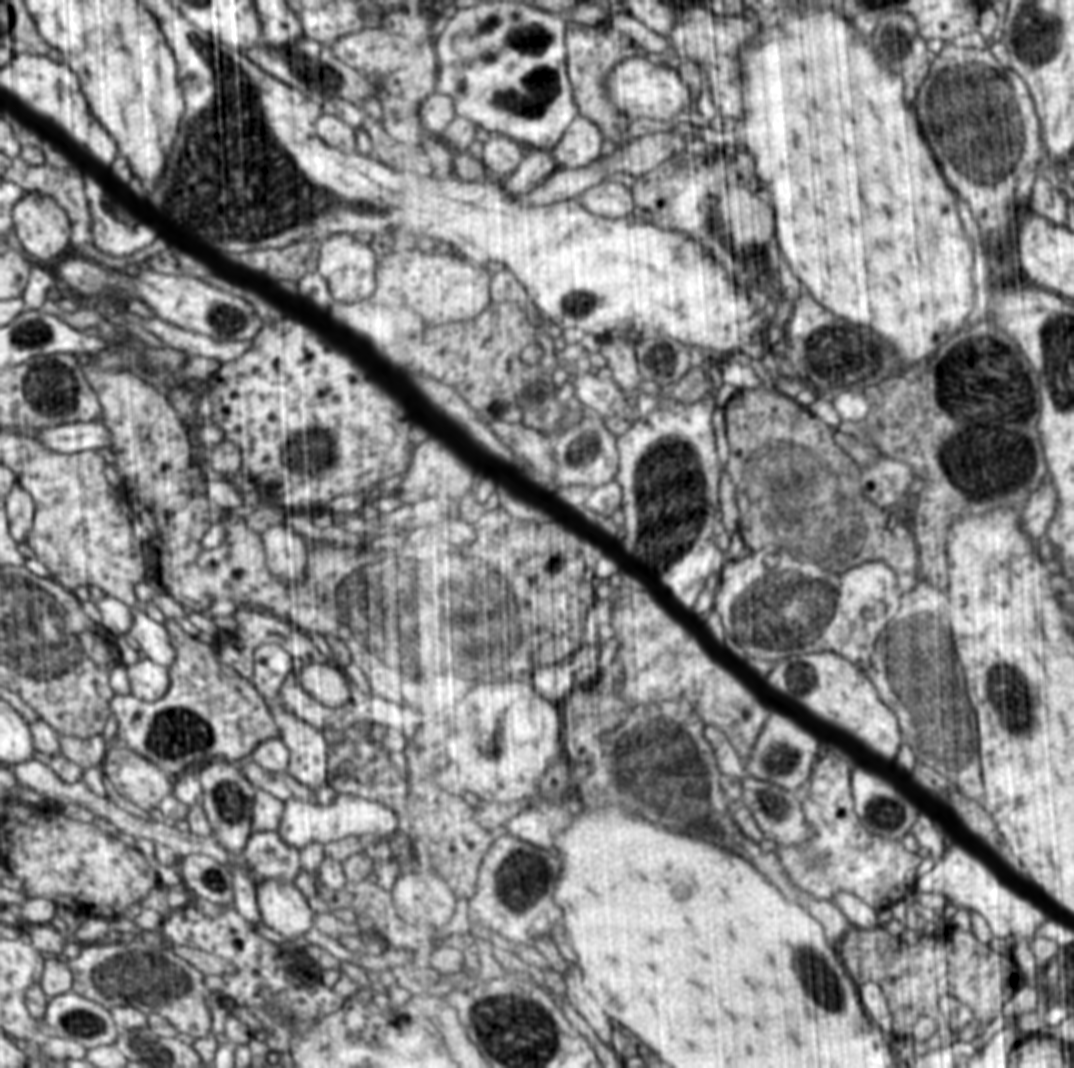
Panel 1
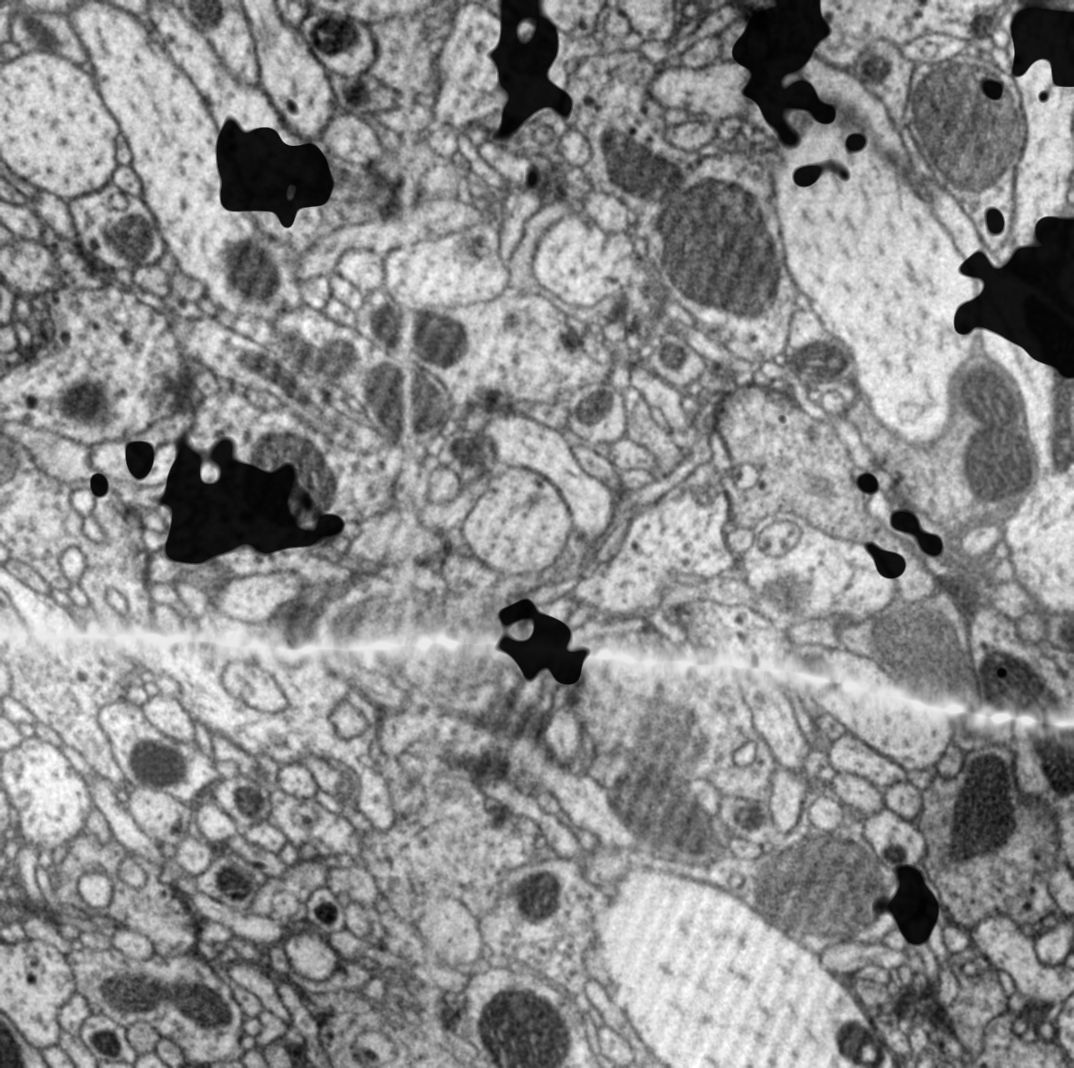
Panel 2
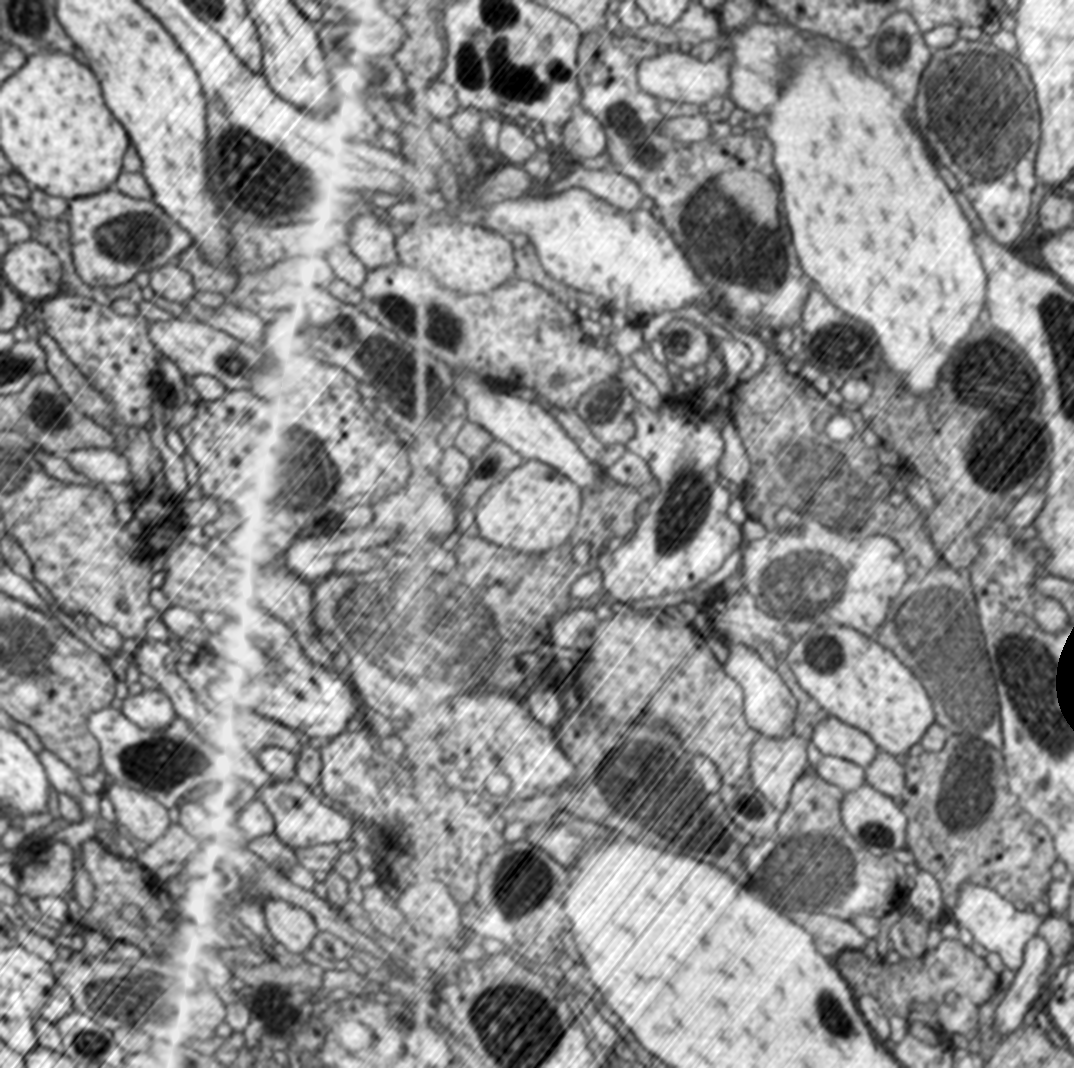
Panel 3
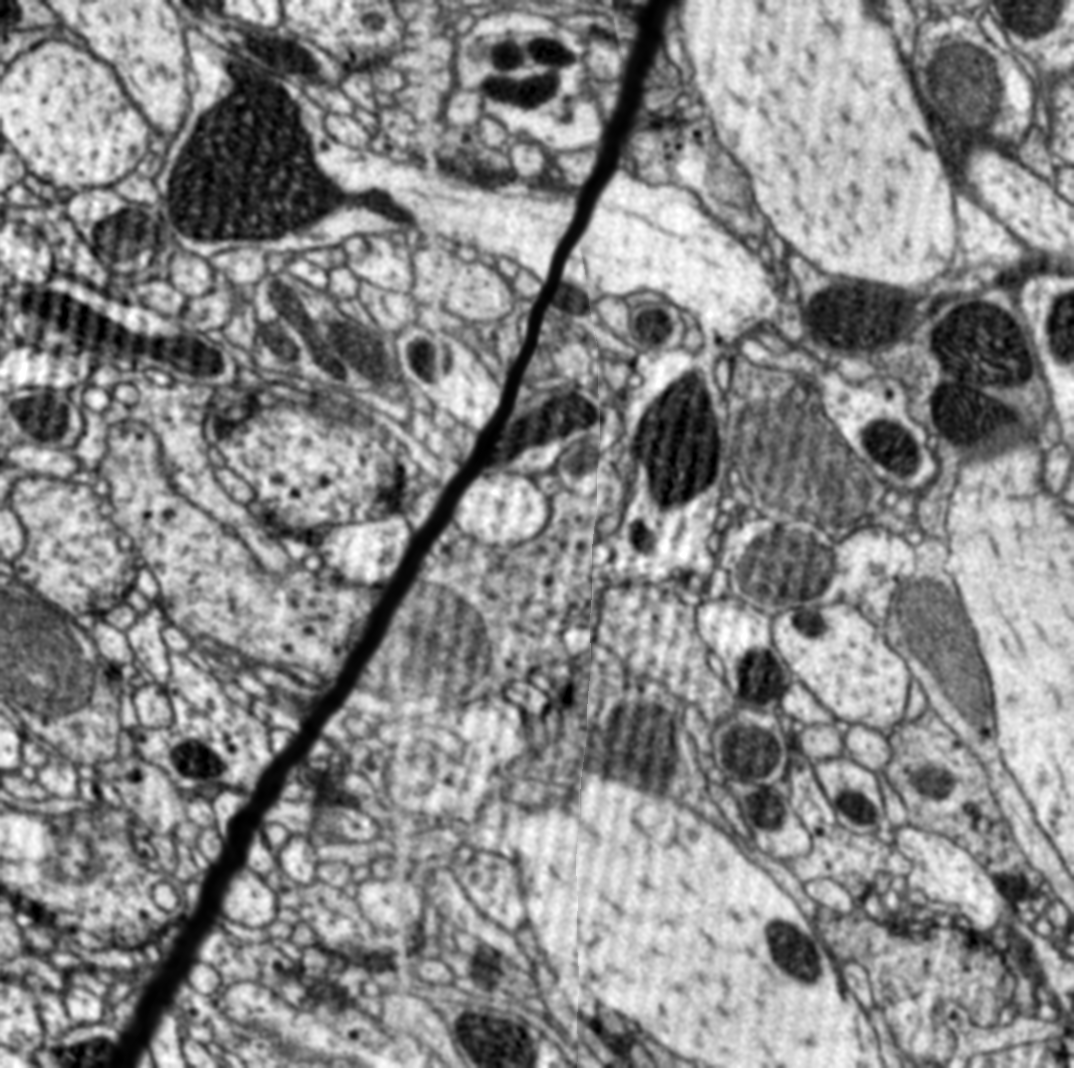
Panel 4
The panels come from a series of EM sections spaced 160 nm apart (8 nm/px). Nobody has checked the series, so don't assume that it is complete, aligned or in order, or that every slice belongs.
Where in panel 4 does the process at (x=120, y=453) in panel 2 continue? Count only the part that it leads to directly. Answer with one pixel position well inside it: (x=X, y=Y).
(x=59, y=464)

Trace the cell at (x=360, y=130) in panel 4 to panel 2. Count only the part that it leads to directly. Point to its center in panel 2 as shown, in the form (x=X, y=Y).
(x=350, y=138)

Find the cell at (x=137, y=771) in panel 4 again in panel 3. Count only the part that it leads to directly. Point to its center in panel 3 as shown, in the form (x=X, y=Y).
(x=136, y=812)

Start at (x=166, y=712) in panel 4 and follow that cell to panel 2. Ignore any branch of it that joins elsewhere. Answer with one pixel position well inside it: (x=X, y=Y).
(x=170, y=718)

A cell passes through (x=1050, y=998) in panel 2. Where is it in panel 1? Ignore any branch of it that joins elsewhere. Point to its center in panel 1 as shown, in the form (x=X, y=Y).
(x=970, y=876)

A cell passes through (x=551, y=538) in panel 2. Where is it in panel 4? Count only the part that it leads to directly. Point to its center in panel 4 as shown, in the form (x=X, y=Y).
(x=504, y=510)

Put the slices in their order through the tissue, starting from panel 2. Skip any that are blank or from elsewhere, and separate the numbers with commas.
2, 3, 1, 4

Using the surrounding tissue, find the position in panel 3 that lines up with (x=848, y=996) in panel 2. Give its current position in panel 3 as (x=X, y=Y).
(x=839, y=985)

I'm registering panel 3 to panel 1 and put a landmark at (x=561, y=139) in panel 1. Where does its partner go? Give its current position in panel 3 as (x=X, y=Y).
(x=570, y=120)

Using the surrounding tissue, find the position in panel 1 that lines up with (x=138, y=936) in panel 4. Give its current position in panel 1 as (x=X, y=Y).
(x=109, y=898)

